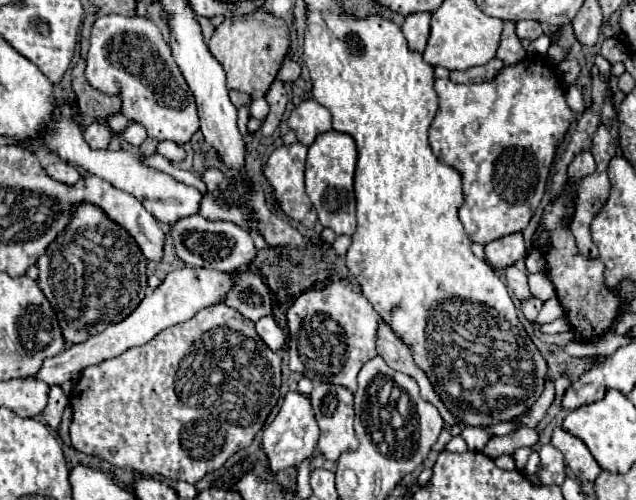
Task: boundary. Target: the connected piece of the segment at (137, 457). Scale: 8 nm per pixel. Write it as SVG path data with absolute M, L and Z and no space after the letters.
M224 303L210 305L210 307L202 309L198 315L194 315L192 319L164 329L162 333L158 333L146 345L132 347L132 349L124 351L118 357L106 359L106 361L96 363L96 365L90 365L82 371L82 377L78 379L78 383L74 385L72 395L70 395L70 403L72 403L72 411L74 411L74 419L72 419L72 425L70 425L72 447L86 453L86 455L100 457L100 459L108 461L114 467L132 469L132 471L148 475L148 477L162 477L162 479L168 479L168 481L196 483L206 473L212 473L212 471L220 469L228 461L228 457L232 457L238 449L248 447L252 443L254 435L262 429L266 417L274 409L274 405L278 401L278 395L280 395L280 365L282 365L280 355L270 351L264 345L264 341L260 341L260 337L256 337L252 321L244 319L240 313L236 313L232 307L228 307Z

